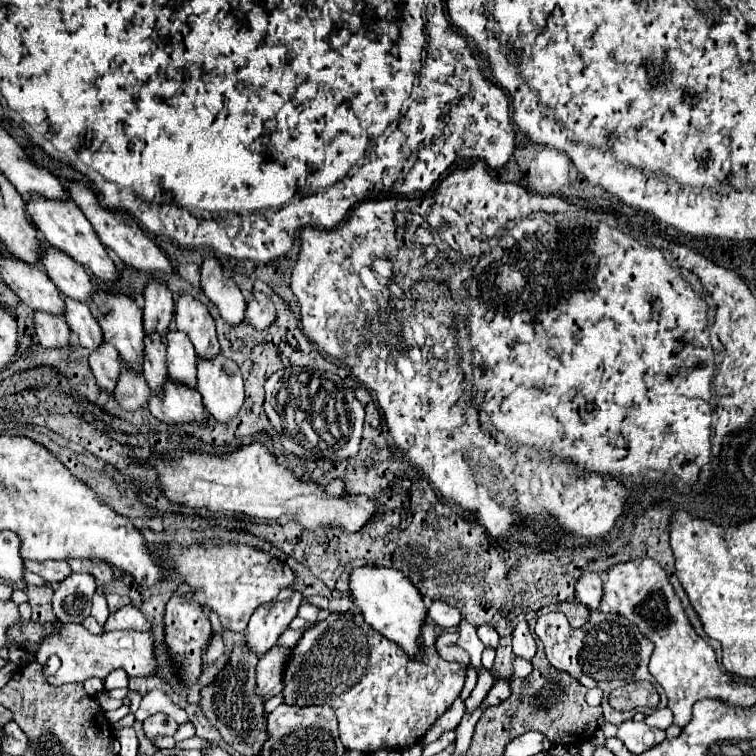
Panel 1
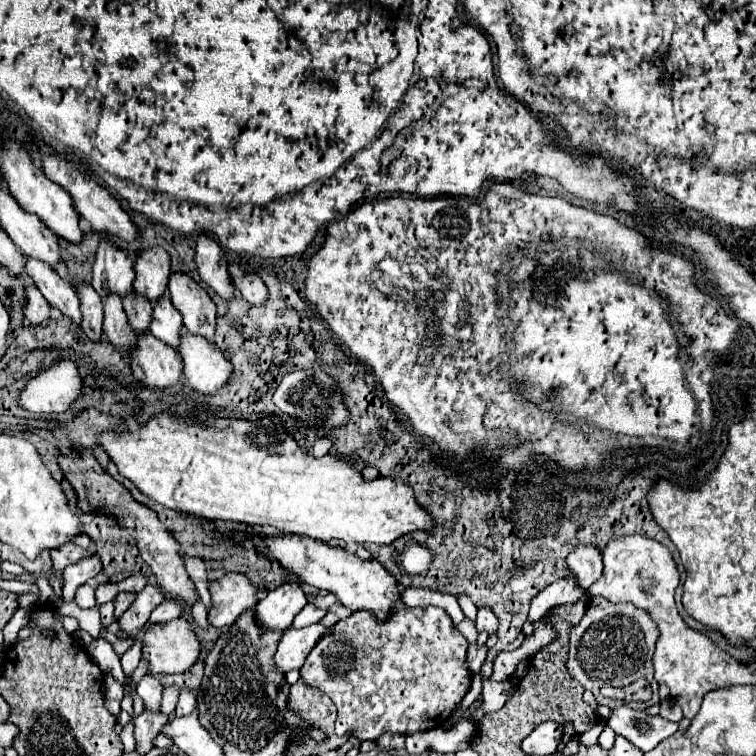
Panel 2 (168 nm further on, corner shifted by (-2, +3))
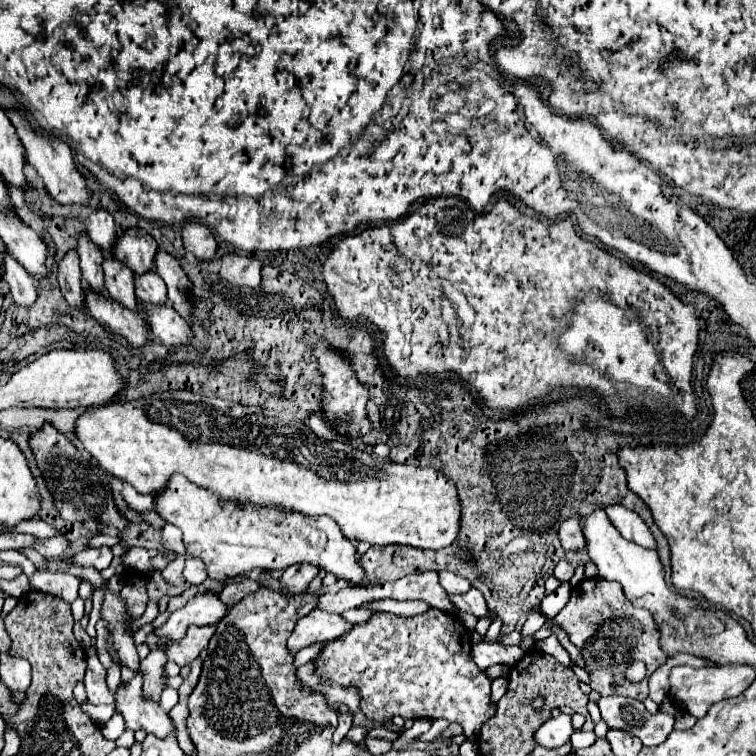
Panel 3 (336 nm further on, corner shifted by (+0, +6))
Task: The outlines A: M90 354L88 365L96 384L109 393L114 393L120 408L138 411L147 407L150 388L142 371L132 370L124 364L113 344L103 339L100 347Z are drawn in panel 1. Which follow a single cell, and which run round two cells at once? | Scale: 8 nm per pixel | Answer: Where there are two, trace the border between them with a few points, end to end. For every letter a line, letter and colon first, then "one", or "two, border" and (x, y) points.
A: two, border (122, 362), (115, 387), (112, 390), (113, 392)

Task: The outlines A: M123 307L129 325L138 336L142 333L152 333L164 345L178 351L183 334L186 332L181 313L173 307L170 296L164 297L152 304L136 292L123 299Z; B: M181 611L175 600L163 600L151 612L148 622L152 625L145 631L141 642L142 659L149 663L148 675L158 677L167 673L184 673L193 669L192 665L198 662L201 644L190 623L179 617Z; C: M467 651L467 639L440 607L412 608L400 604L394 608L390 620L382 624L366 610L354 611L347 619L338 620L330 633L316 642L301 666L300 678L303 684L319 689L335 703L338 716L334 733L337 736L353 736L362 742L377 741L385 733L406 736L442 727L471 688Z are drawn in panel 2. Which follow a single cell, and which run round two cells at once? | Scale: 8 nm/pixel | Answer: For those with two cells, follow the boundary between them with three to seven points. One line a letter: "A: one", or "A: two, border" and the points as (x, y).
A: two, border (154, 304), (149, 325), (150, 331)
B: two, border (179, 618), (176, 617), (152, 624)
C: one

